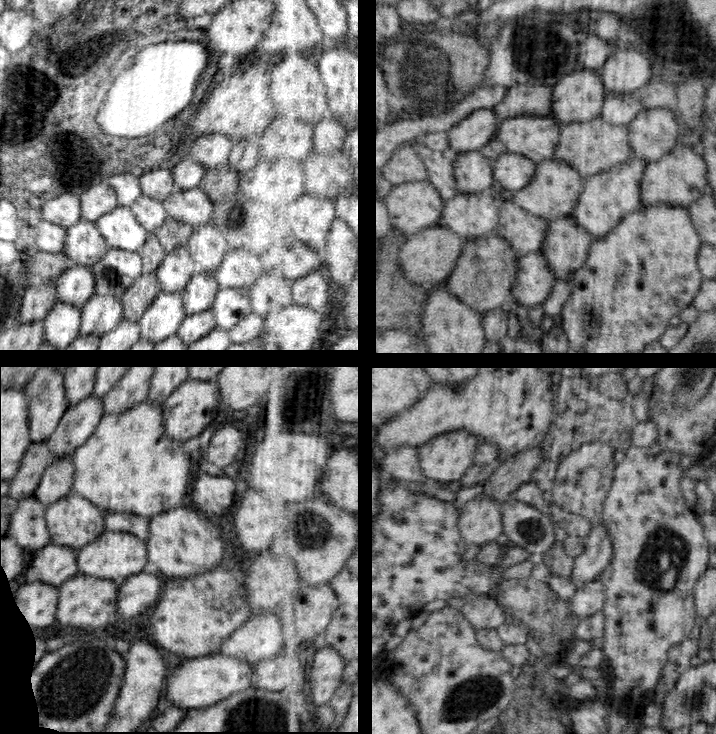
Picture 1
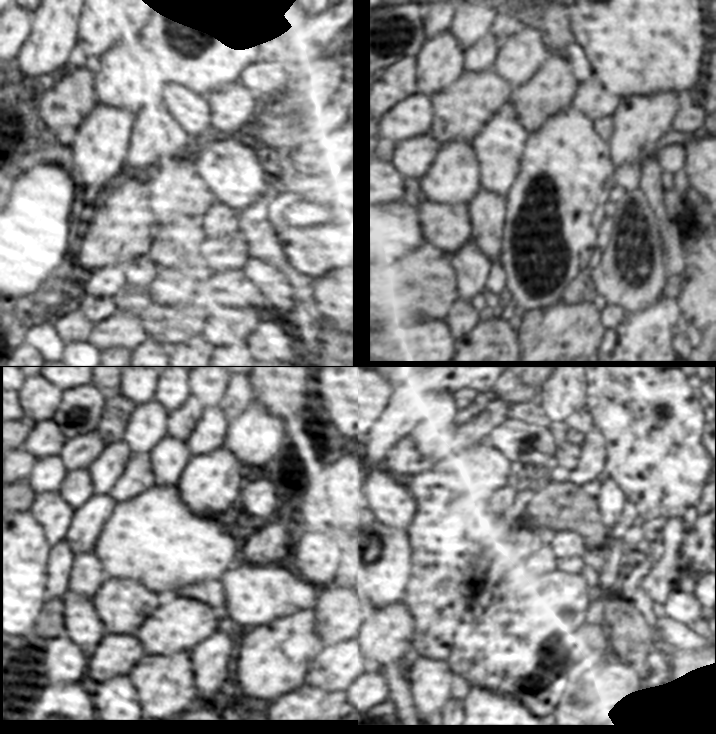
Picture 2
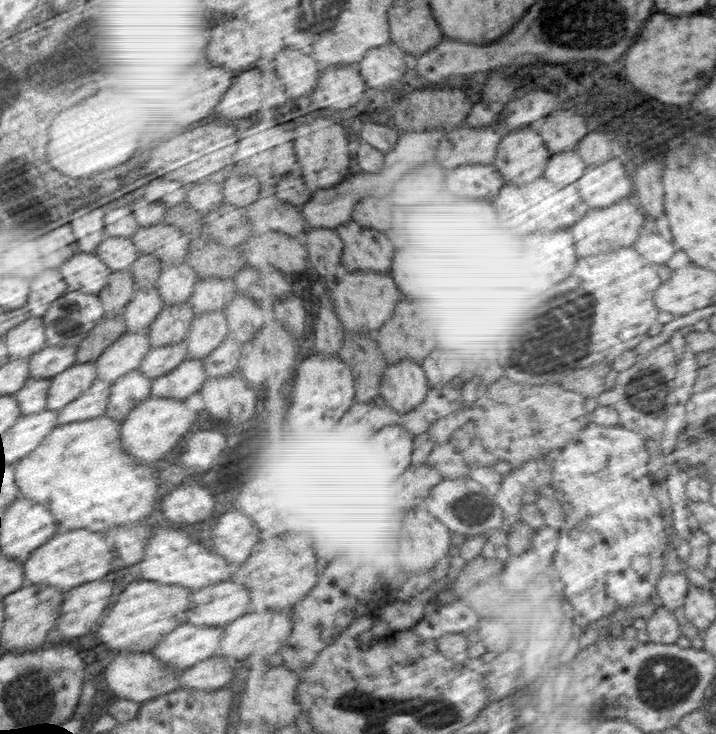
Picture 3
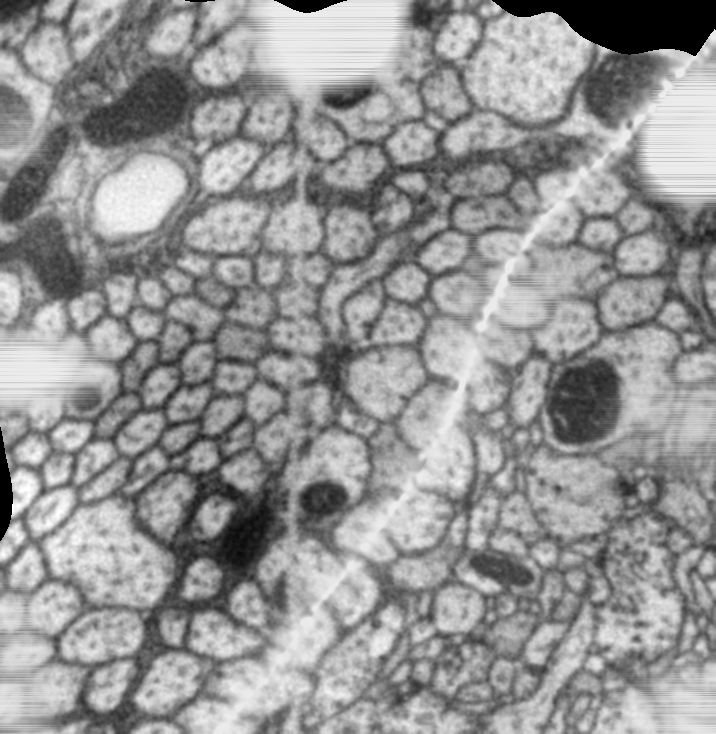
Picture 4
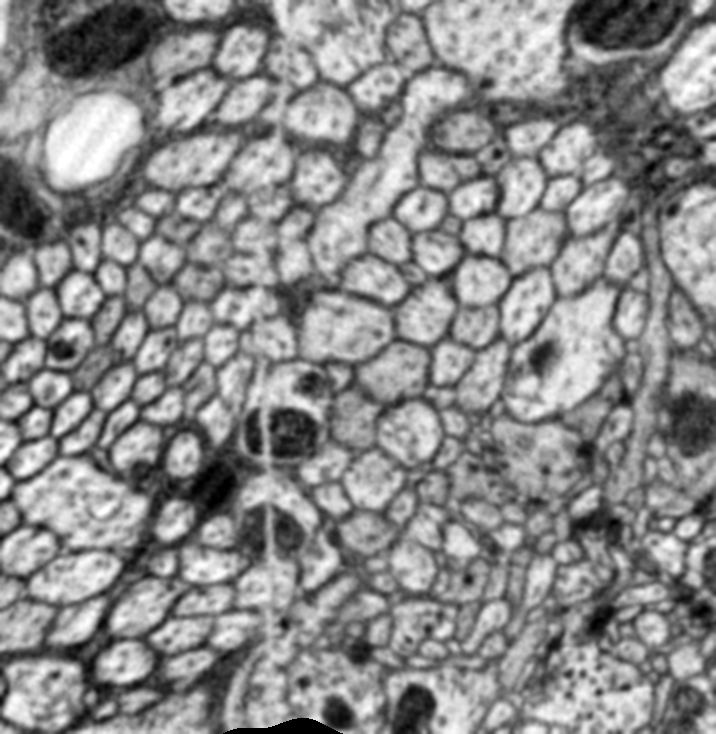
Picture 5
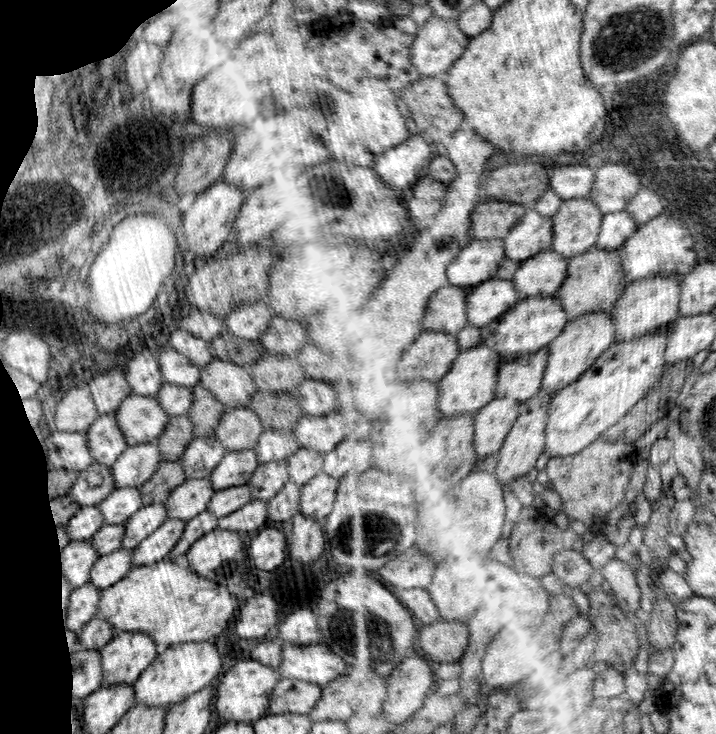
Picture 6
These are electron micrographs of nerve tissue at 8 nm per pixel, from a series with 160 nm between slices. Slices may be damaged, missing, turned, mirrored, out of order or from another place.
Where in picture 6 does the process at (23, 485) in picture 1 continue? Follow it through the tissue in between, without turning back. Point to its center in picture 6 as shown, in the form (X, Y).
(84, 601)

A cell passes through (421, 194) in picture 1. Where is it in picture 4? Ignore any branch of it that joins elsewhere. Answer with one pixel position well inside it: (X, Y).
(401, 325)

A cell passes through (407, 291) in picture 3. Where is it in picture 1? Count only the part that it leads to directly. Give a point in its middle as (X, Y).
(469, 215)

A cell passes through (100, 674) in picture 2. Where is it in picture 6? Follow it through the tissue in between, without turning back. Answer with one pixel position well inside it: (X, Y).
(103, 709)

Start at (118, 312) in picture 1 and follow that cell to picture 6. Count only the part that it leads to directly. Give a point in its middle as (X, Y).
(121, 503)

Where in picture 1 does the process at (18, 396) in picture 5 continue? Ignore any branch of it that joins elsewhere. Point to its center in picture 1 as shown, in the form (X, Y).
(63, 323)

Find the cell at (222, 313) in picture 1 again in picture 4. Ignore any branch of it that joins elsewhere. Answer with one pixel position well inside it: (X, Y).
(223, 413)

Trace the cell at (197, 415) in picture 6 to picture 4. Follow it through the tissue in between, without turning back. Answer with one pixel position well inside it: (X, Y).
(175, 338)

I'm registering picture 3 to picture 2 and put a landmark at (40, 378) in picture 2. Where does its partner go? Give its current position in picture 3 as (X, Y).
(61, 264)

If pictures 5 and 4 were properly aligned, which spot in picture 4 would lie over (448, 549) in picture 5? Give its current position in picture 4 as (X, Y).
(487, 592)

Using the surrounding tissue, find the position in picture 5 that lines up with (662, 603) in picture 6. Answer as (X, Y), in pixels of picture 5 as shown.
(571, 572)

